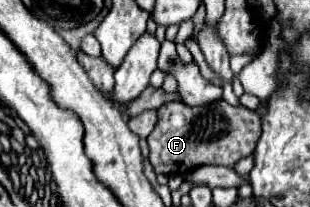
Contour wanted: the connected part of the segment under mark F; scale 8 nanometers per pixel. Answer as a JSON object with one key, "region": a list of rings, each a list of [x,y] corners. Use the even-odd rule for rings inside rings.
{"region":[[[223,98],[203,106],[187,106],[183,102],[167,102],[157,110],[159,122],[149,142],[149,162],[155,174],[187,174],[193,168],[205,164],[229,166],[233,168],[241,158],[255,150],[255,140],[259,140],[259,114],[245,106],[231,106]],[[205,112],[205,128],[203,128]]]}

